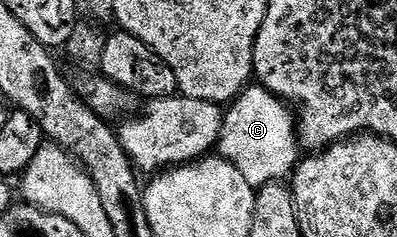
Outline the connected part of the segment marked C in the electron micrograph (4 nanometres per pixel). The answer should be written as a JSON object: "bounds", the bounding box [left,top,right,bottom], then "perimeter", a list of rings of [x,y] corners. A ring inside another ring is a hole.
{"bounds":[216,84,299,190],"perimeter":[[[252,84],[245,87],[225,111],[216,145],[219,155],[235,164],[255,190],[287,179],[299,163],[295,117],[289,110],[276,95],[259,84]]]}

